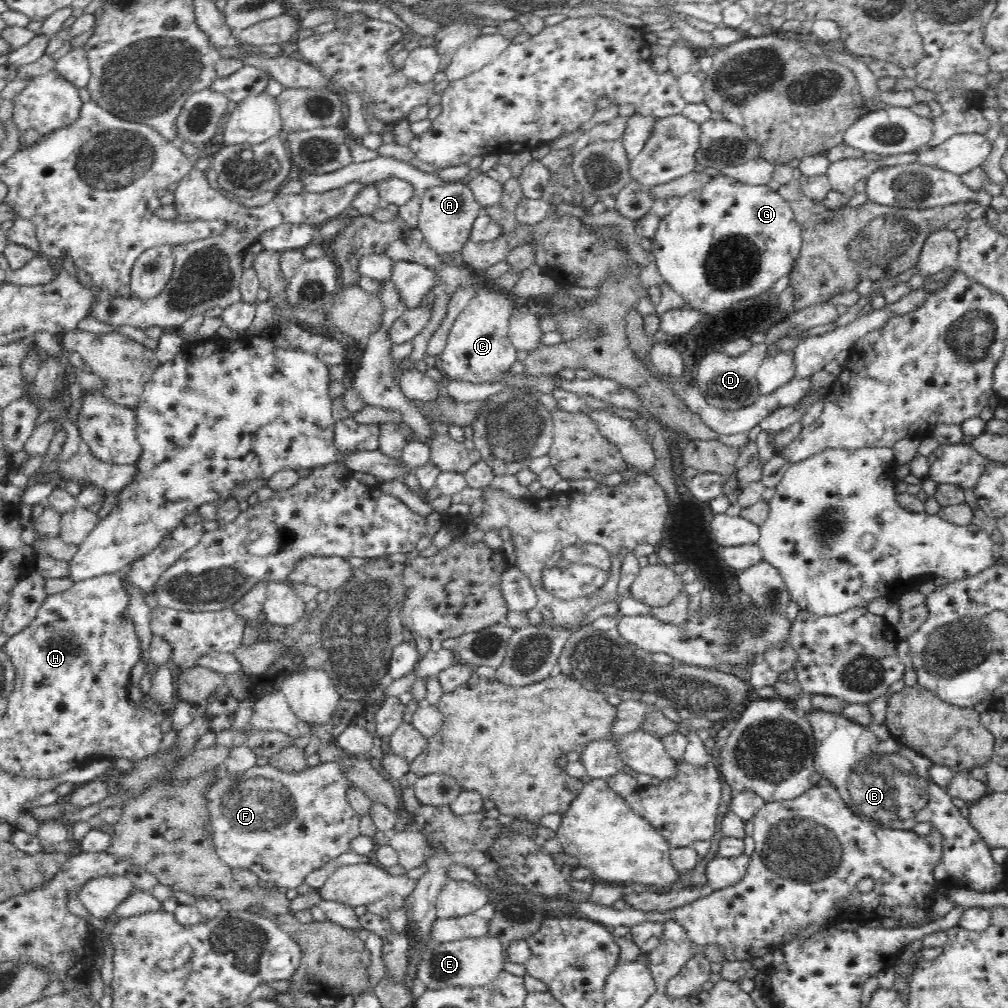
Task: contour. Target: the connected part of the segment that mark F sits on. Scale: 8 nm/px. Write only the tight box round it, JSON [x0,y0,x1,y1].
[205,762,361,891]

